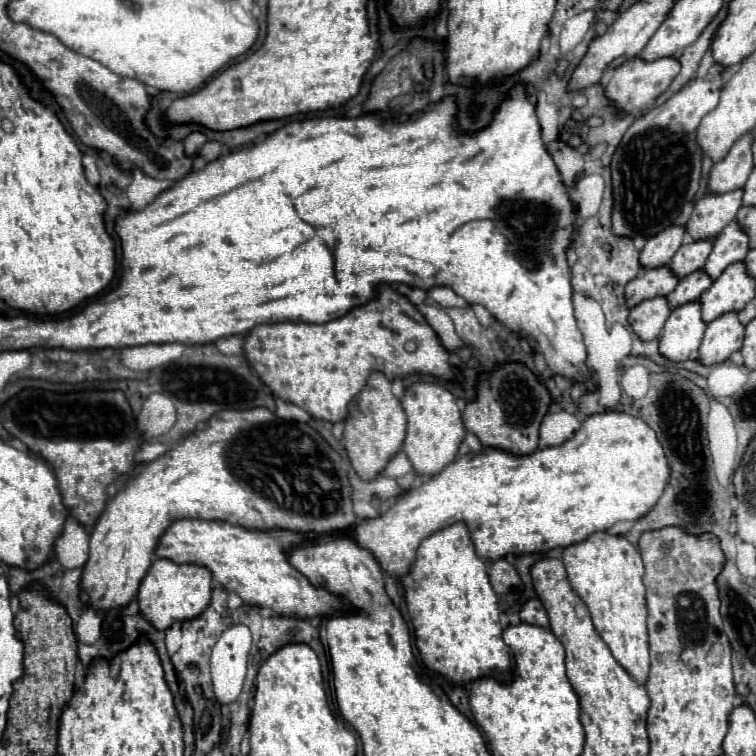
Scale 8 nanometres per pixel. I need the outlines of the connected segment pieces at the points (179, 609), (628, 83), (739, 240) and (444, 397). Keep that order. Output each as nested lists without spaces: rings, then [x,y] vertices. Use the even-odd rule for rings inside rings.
[[[156,559],[148,573],[144,575],[138,591],[140,613],[158,631],[166,631],[176,621],[186,621],[198,617],[210,603],[212,593],[212,573],[200,565],[176,565],[170,559]]]
[[[634,57],[632,61],[626,61],[620,67],[605,71],[600,82],[604,87],[606,99],[610,99],[620,113],[638,115],[638,113],[654,107],[656,99],[670,87],[670,83],[678,75],[678,71],[680,71],[680,63],[676,59],[662,57],[662,59],[648,63],[648,61],[642,61],[640,57]]]
[[[732,221],[714,239],[712,253],[708,255],[704,271],[710,275],[710,279],[718,279],[718,275],[722,275],[722,271],[728,265],[744,261],[746,253],[748,253],[748,235],[740,229],[736,221]]]
[[[414,383],[404,393],[402,407],[408,417],[408,435],[404,441],[404,453],[412,461],[418,475],[432,477],[442,471],[448,463],[456,459],[458,447],[466,437],[466,427],[462,423],[454,395],[436,383]]]

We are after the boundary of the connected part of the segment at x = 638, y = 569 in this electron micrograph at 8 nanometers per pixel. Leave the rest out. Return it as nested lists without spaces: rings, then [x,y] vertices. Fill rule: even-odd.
[[[594,533],[586,541],[574,543],[564,549],[564,567],[568,581],[578,597],[586,603],[592,623],[604,643],[610,647],[614,659],[626,673],[638,681],[648,681],[648,631],[646,631],[646,587],[642,583],[644,565],[638,549],[622,535]]]

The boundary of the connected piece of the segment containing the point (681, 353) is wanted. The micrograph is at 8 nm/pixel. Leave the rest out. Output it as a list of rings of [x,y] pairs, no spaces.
[[[692,301],[672,309],[658,341],[660,353],[670,361],[692,359],[702,343],[706,323],[700,315],[700,303]]]

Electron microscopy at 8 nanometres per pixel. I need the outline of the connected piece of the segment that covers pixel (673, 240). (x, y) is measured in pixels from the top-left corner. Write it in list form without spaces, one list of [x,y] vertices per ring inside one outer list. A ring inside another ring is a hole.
[[[668,227],[666,231],[650,237],[644,245],[644,249],[640,251],[640,263],[646,269],[654,269],[654,267],[666,267],[670,263],[670,259],[674,257],[674,253],[680,249],[682,239],[684,239],[686,231],[684,227]]]

